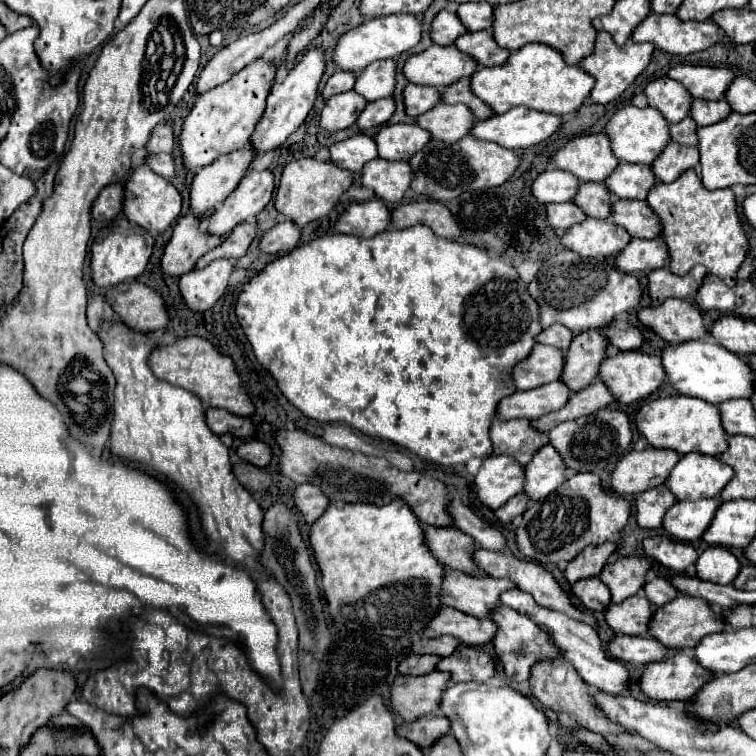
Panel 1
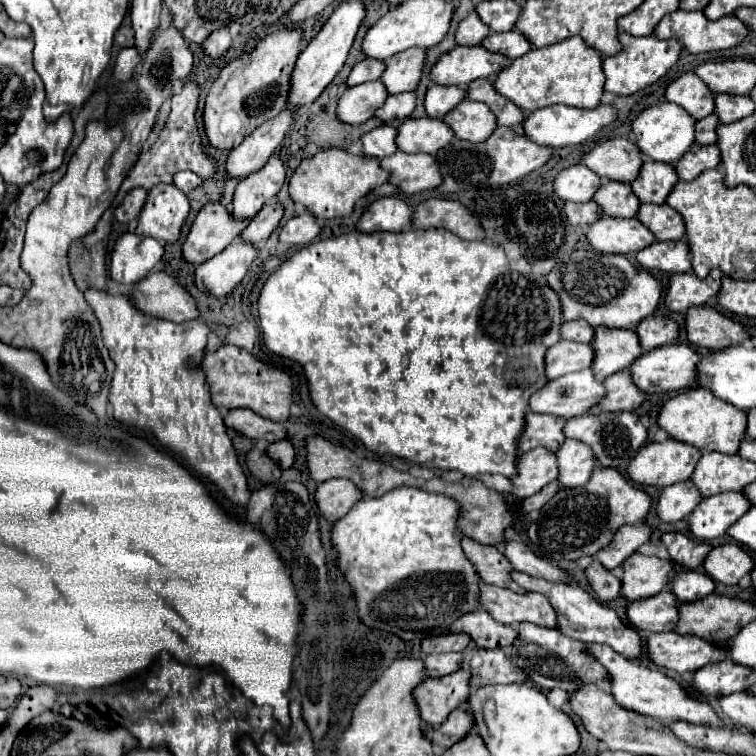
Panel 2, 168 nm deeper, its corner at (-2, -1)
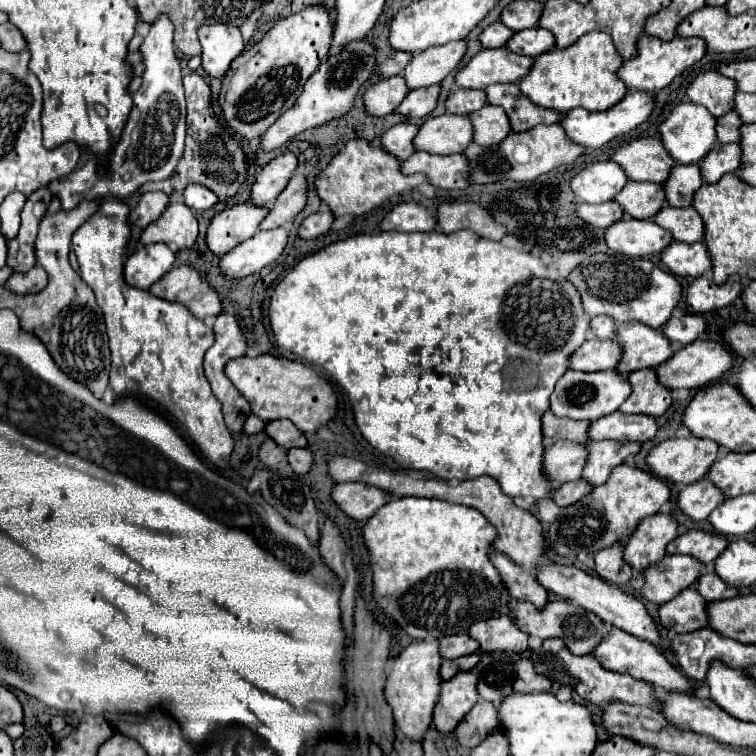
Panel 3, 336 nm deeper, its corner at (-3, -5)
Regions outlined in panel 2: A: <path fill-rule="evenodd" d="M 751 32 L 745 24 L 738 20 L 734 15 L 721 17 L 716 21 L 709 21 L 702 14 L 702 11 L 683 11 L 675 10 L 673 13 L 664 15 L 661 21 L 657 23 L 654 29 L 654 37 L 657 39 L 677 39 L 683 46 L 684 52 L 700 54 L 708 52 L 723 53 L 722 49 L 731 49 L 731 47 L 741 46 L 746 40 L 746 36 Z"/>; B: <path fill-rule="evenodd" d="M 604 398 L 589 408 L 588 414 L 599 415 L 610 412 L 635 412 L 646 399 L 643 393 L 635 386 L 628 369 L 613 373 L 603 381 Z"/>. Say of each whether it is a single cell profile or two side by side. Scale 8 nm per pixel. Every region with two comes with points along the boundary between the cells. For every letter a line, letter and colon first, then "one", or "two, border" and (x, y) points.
A: one
B: one

